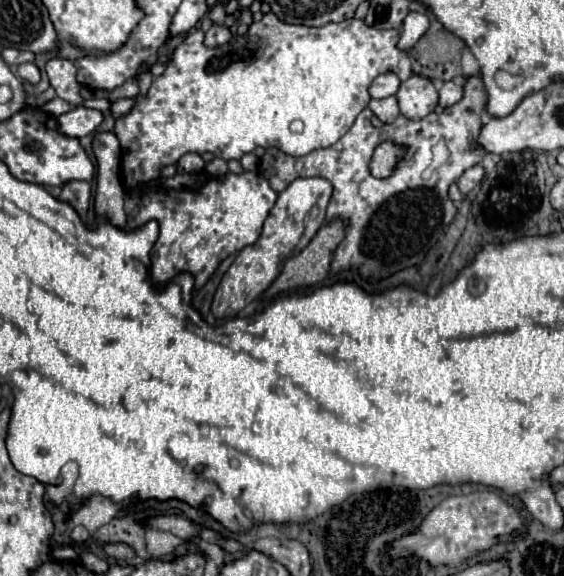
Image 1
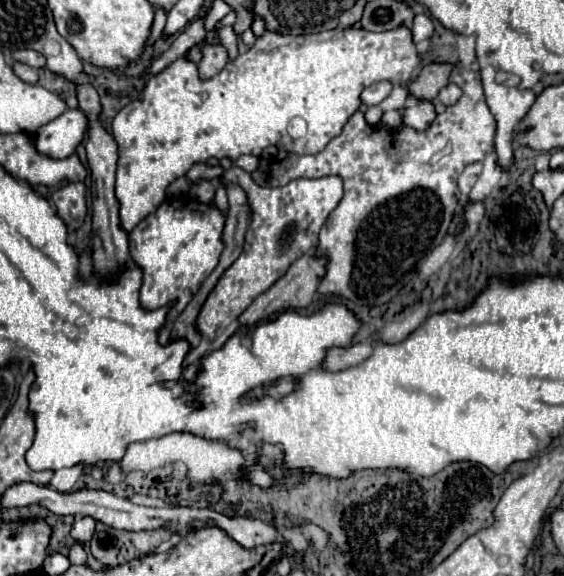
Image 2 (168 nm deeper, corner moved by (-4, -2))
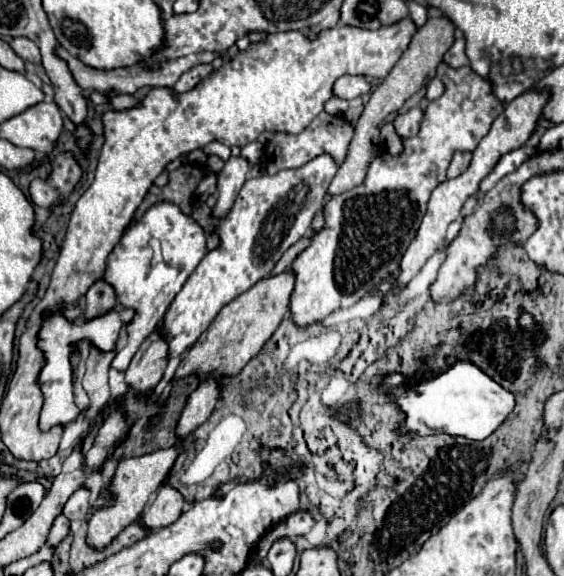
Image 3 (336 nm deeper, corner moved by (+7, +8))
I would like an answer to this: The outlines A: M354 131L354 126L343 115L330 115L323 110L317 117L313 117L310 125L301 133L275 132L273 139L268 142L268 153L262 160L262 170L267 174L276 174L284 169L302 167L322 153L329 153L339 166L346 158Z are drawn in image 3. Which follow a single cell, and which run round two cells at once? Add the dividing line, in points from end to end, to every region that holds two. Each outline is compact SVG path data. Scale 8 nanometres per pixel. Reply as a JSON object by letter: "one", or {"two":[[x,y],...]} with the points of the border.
{"A":"one"}

